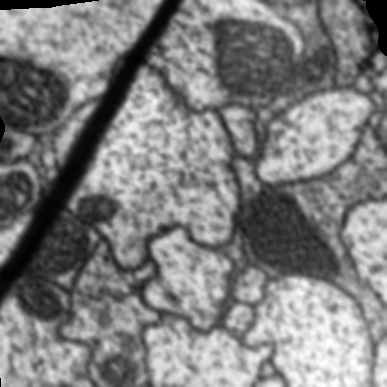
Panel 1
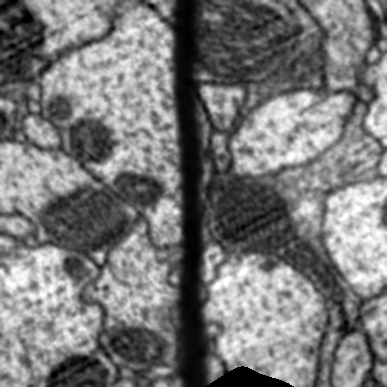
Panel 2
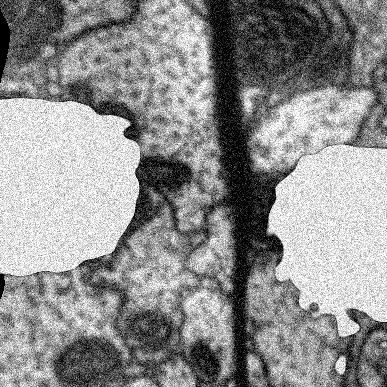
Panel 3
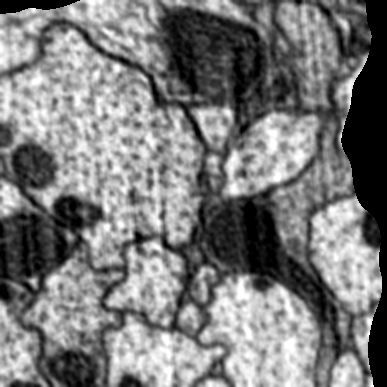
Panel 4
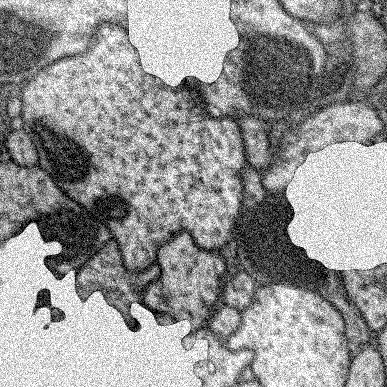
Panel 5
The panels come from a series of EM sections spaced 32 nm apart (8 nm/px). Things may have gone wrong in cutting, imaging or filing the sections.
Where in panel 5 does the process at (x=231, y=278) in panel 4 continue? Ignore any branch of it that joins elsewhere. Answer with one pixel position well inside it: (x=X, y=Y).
(x=299, y=338)

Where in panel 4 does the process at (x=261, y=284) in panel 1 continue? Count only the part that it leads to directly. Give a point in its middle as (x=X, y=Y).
(x=200, y=285)

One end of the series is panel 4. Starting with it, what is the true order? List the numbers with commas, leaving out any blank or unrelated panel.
4, 2, 3, 1, 5

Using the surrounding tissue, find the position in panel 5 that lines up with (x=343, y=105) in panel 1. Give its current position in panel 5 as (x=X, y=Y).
(x=351, y=121)

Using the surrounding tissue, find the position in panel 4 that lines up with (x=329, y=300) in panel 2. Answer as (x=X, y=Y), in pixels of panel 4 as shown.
(x=321, y=318)

